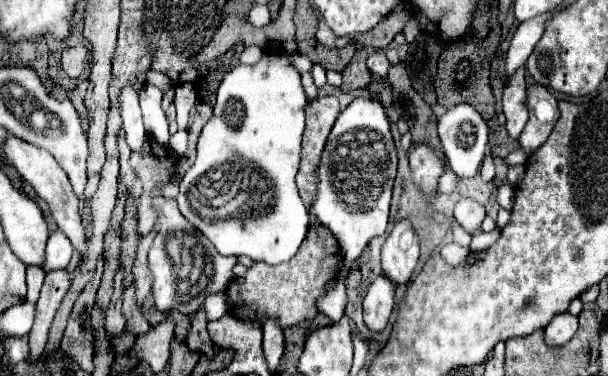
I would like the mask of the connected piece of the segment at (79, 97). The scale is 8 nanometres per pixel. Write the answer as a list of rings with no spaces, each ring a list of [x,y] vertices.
[[[80,84],[80,86],[76,86],[74,90],[62,90],[62,88],[58,88],[56,92],[52,92],[52,96],[56,96],[58,100],[68,98],[68,100],[74,104],[74,108],[76,108],[76,112],[80,114],[80,118],[82,118],[82,122],[84,122],[84,128],[86,128],[88,120],[86,120],[86,108],[84,108],[84,94],[86,94],[86,84]]]

